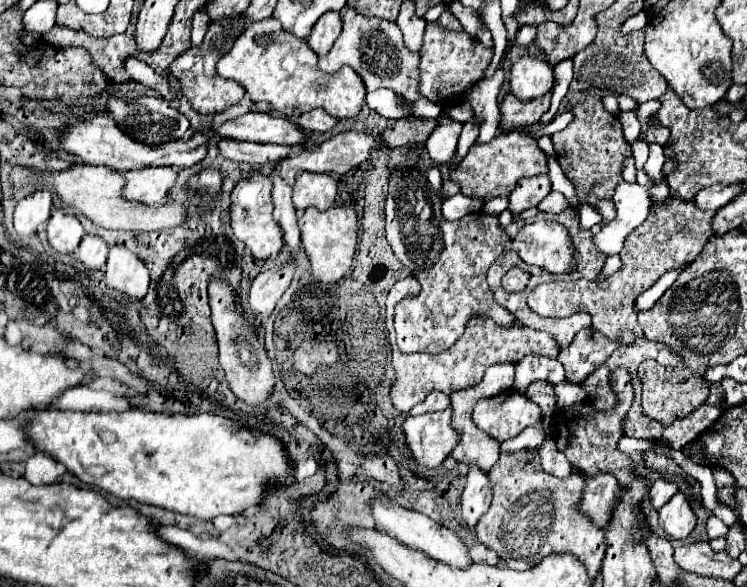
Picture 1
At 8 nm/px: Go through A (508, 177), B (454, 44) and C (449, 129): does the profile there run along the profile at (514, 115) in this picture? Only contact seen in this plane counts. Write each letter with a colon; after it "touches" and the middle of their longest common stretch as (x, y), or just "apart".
A: touches (512, 129)
B: apart
C: apart

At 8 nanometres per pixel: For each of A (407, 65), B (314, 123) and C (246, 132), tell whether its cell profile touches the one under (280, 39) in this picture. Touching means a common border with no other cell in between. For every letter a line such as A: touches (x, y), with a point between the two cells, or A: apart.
A: touches (340, 69)
B: touches (317, 108)
C: touches (288, 118)

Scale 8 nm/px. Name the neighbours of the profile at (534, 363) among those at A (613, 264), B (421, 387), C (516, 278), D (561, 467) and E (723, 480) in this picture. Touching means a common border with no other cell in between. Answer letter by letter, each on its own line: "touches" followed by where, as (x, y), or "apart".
A: apart
B: touches (535, 353)
C: apart
D: apart
E: apart

